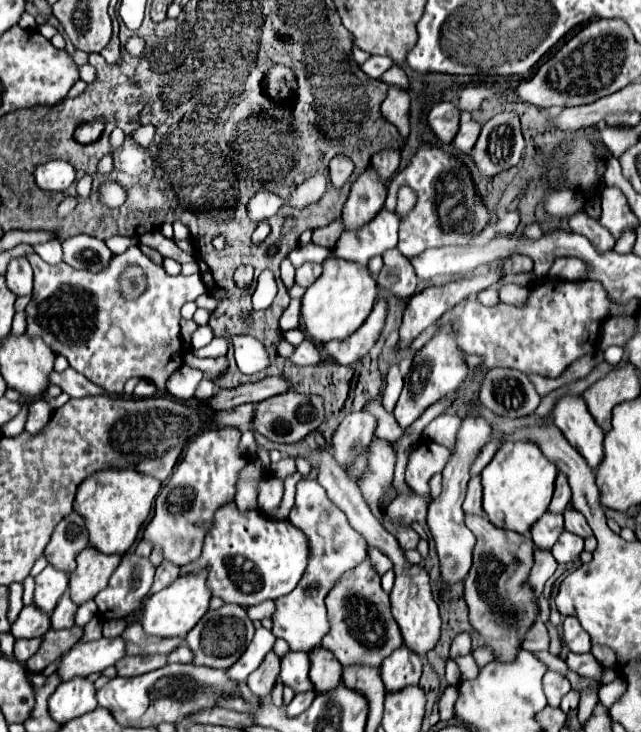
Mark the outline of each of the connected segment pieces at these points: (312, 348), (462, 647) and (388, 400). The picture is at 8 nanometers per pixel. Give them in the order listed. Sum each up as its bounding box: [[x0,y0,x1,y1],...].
[[290,339,322,365],[450,633,472,659],[382,365,404,411]]

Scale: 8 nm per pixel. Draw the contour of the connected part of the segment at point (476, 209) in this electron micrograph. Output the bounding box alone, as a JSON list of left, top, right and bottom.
[384,143,490,259]

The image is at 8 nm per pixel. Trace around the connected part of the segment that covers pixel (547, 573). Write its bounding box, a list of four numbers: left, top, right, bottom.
[530,547,558,595]

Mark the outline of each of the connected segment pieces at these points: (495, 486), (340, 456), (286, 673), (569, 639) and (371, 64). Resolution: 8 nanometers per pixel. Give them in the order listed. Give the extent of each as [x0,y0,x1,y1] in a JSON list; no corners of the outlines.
[[482,441,556,535],[332,411,378,467],[280,651,314,693],[562,615,592,653],[362,55,394,79]]

